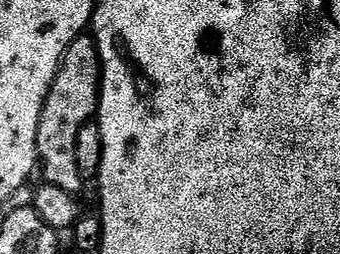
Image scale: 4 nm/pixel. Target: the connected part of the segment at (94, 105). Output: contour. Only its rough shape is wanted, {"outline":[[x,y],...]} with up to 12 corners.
{"outline":[[93,36],[62,56],[38,128],[45,184],[78,195],[78,136],[95,120],[102,60]]}

